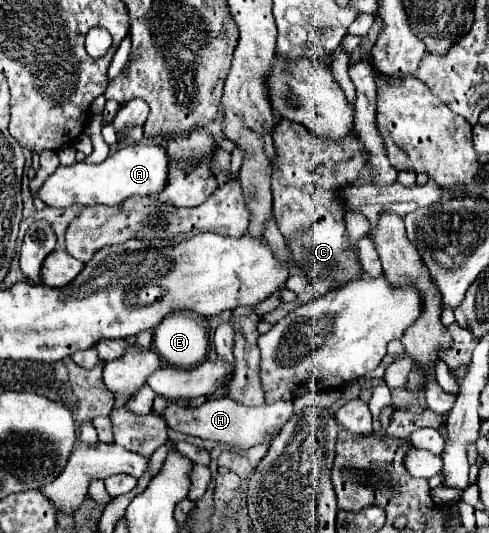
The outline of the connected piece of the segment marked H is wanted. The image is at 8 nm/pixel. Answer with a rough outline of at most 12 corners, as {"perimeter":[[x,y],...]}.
{"perimeter":[[231,399],[151,411],[181,433],[249,449],[281,429],[291,401]]}

